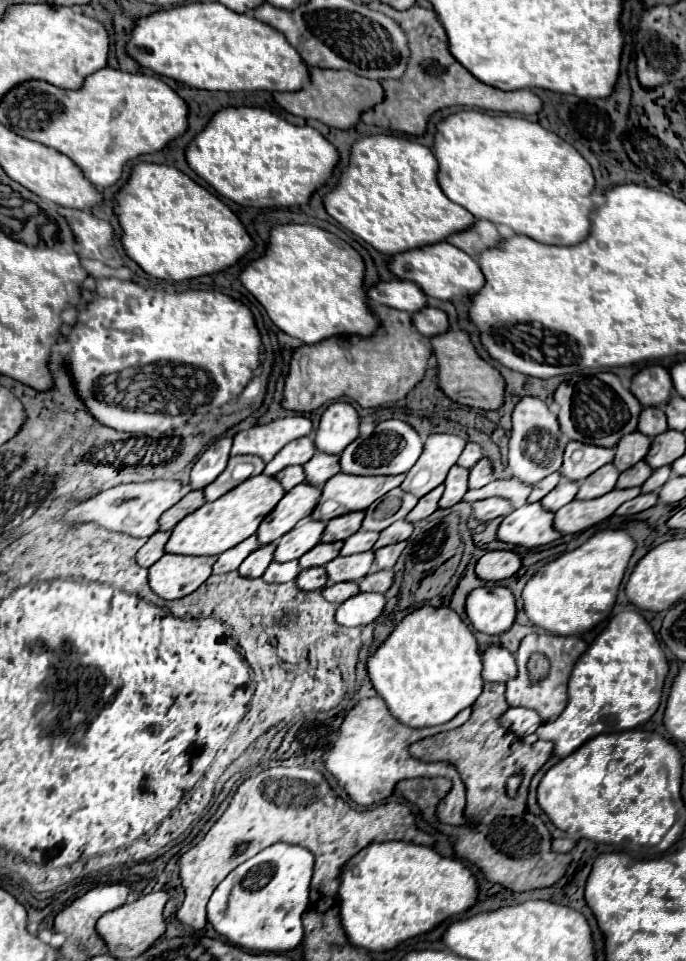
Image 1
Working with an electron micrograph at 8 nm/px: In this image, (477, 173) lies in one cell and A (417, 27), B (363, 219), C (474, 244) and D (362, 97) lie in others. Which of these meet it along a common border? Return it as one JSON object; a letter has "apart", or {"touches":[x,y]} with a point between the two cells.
{"A":{"touches":[495,112]},"B":{"touches":[443,192]},"C":{"touches":[488,220]},"D":"apart"}

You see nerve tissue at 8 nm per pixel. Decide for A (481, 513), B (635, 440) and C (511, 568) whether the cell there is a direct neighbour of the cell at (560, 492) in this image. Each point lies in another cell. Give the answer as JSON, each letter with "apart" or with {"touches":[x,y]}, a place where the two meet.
{"A":"apart","B":"apart","C":"apart"}

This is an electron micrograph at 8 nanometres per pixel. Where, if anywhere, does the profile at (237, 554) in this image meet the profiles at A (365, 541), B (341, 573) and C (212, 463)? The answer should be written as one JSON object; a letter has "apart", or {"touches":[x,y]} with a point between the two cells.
{"A":"apart","B":"apart","C":"apart"}

